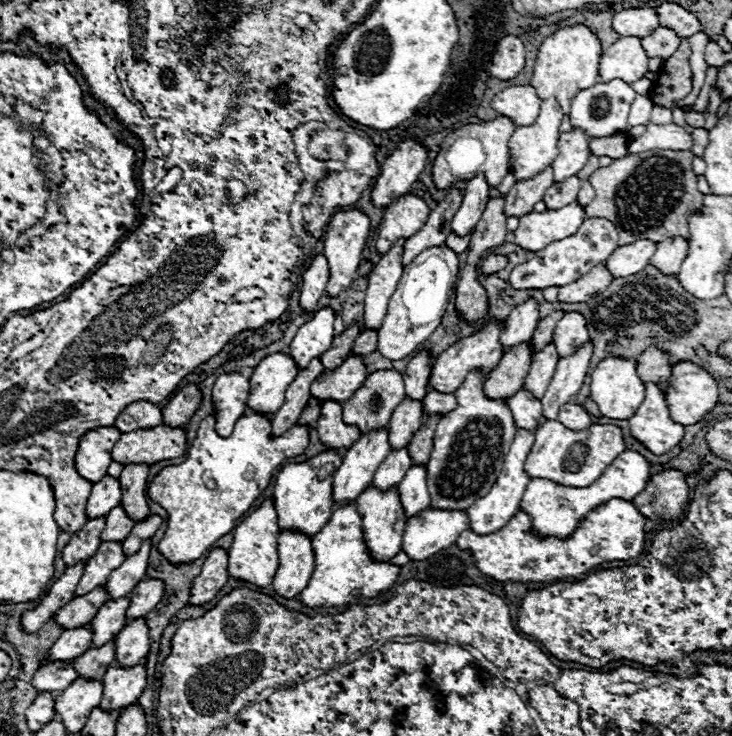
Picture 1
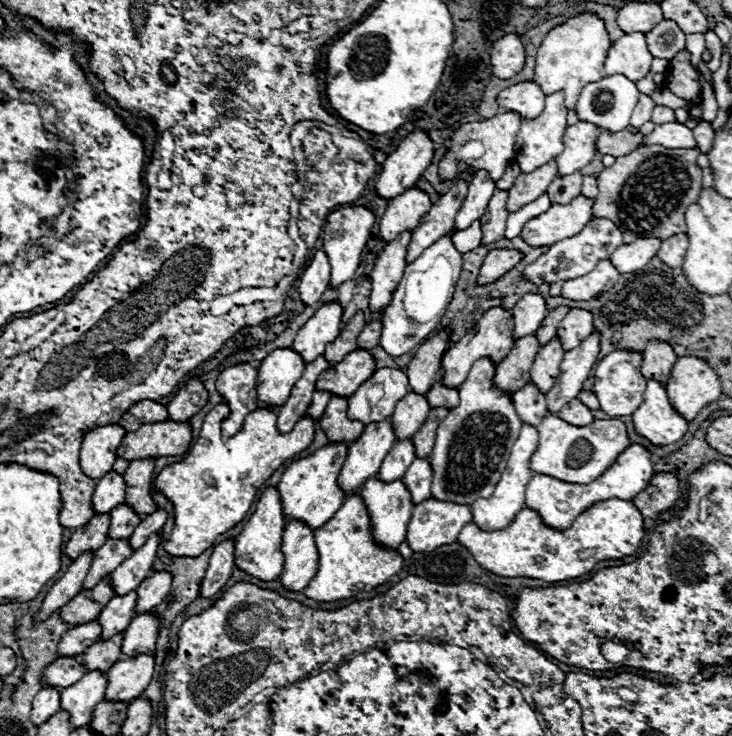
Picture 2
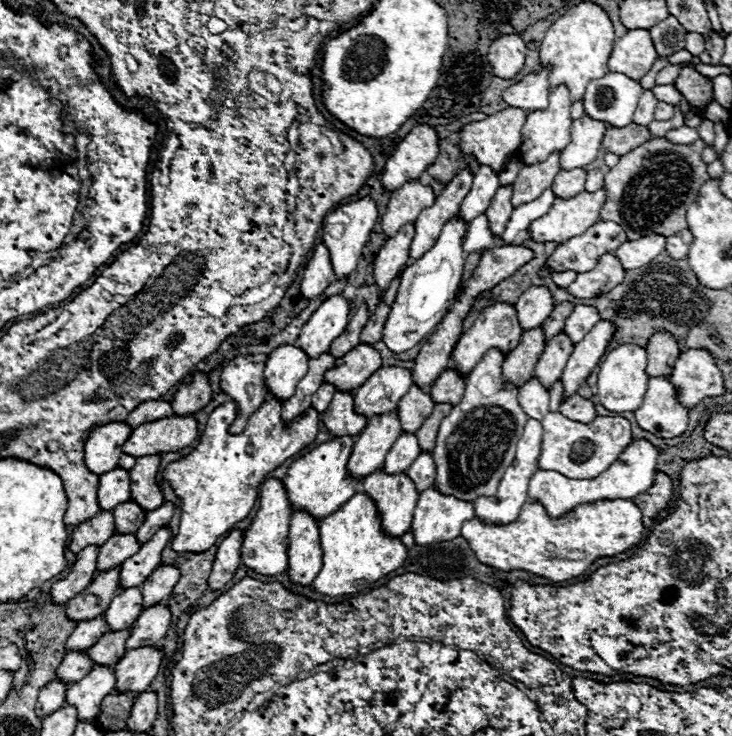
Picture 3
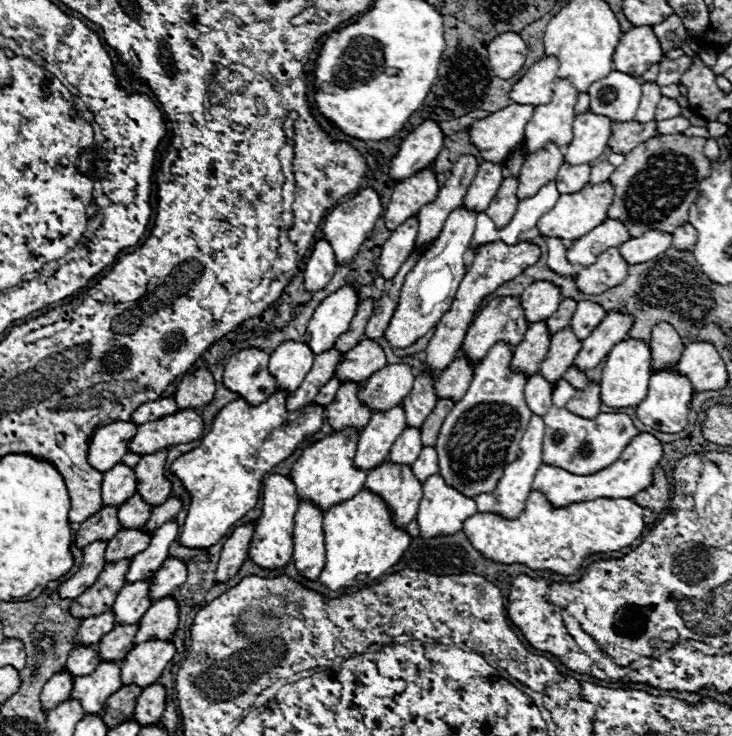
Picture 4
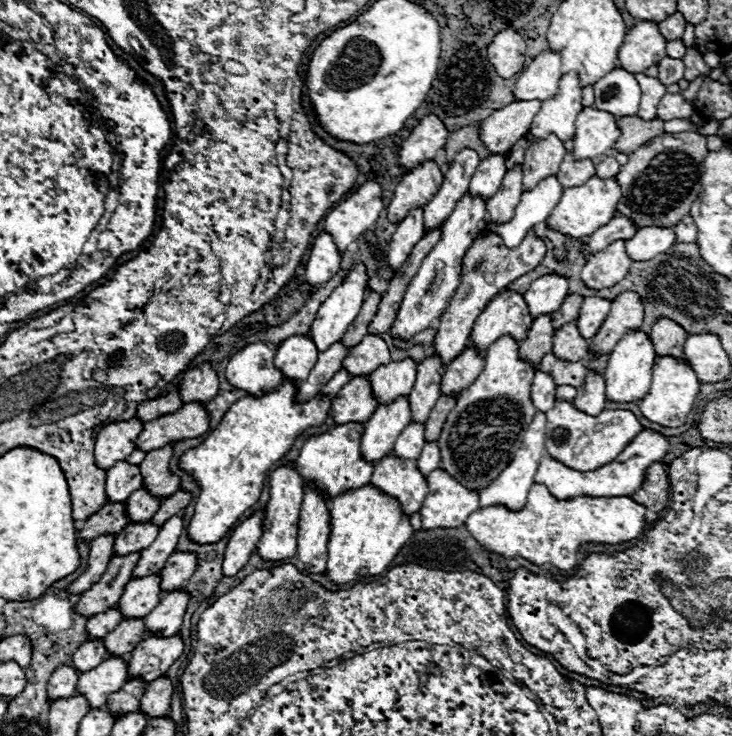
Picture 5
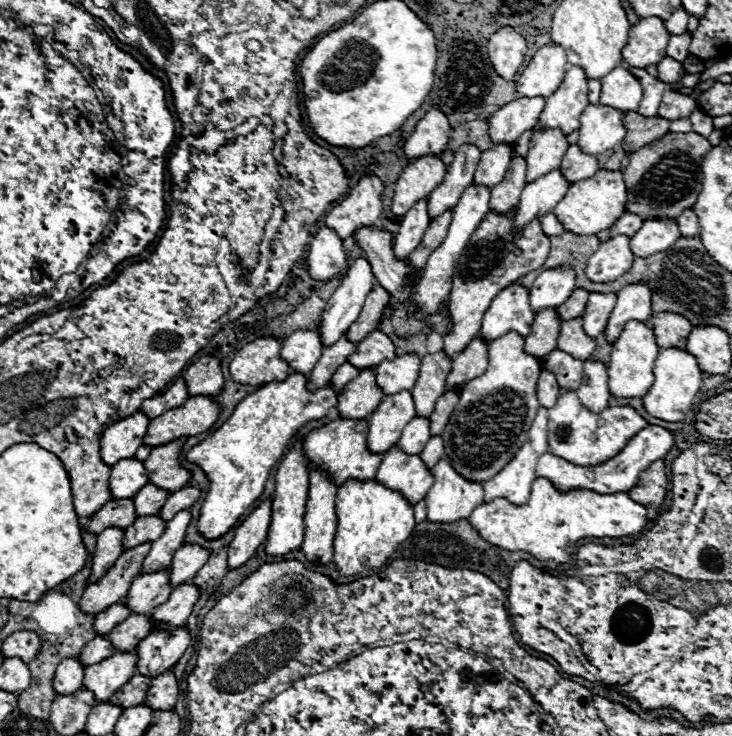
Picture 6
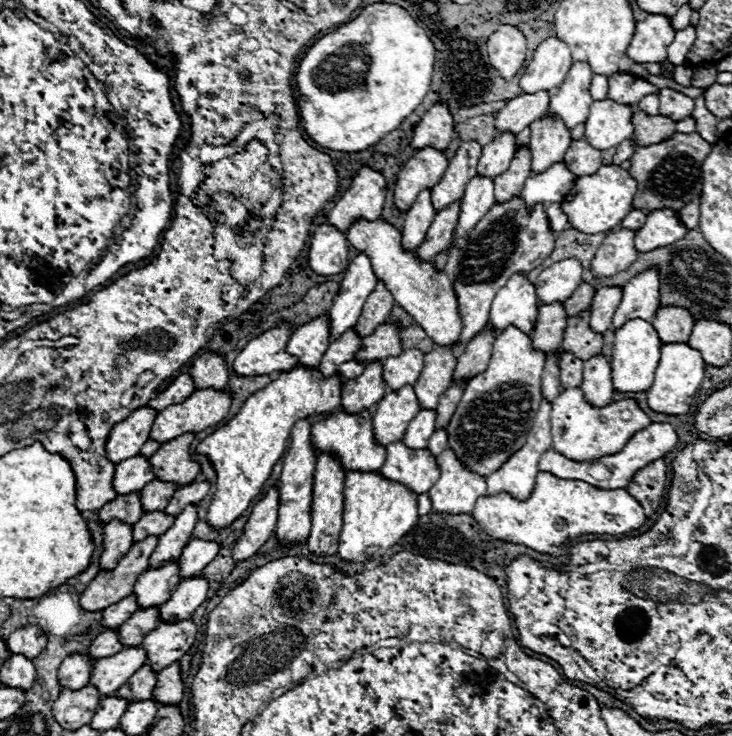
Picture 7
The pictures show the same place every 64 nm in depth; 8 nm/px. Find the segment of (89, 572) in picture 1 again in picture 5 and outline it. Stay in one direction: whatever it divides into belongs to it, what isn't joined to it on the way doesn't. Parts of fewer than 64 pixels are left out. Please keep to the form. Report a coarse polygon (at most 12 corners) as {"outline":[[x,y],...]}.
{"outline":[[128,524],[116,534],[114,552],[124,556],[148,548],[160,526]]}

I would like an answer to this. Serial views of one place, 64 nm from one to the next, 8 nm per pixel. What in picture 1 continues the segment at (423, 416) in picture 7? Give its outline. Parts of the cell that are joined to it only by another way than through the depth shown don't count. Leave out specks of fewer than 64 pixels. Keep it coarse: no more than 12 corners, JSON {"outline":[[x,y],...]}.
{"outline":[[406,446],[392,450],[378,466],[372,484],[400,484],[412,460]]}

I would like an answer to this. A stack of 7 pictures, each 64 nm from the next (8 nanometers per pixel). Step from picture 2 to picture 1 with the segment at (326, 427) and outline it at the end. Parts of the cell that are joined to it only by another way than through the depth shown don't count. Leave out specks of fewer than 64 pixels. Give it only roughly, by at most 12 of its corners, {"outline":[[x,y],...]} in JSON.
{"outline":[[322,404],[316,430],[324,446],[346,450],[360,438],[342,404]]}

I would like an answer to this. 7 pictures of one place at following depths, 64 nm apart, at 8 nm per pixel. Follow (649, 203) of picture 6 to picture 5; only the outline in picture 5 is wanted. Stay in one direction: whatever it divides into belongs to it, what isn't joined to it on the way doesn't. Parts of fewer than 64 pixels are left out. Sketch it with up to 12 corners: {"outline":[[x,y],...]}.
{"outline":[[662,134],[628,156],[618,214],[676,226],[700,194],[706,136]]}

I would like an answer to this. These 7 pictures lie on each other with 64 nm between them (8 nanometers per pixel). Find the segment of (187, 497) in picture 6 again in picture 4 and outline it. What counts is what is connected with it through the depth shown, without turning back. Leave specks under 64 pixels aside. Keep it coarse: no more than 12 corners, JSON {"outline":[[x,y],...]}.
{"outline":[[172,496],[154,508],[144,528],[154,530],[182,510],[182,500]]}

